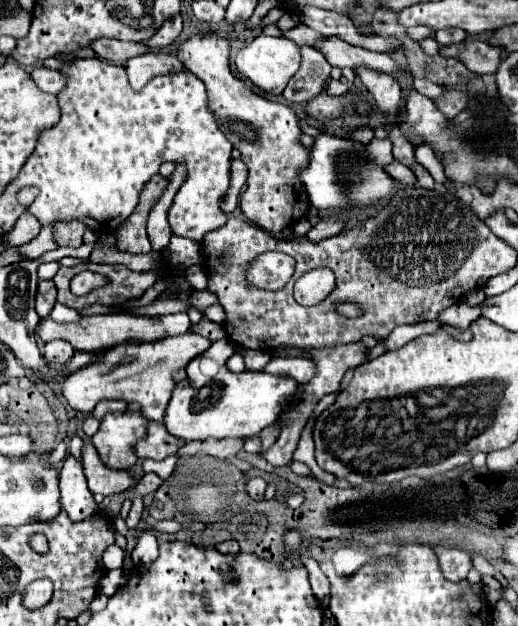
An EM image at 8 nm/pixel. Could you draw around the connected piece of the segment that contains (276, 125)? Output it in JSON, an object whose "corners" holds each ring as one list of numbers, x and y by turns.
{"corners":[[195,35,187,39,179,47,179,61,193,73,197,75,209,93,209,105,215,113,215,121,219,129,225,133,225,137,233,143,235,149,241,151,243,163,249,167,249,179,247,179,247,189,239,199,239,207,243,215,257,227,261,227,267,233,281,233,283,227,295,225,303,215,309,213,309,199,305,185,301,183,301,171,307,169,309,165,309,149,301,145,301,125,295,115,295,111,283,103,275,103,269,99,263,99,261,95,253,93,243,81,231,75,229,71,229,41,219,35]]}

